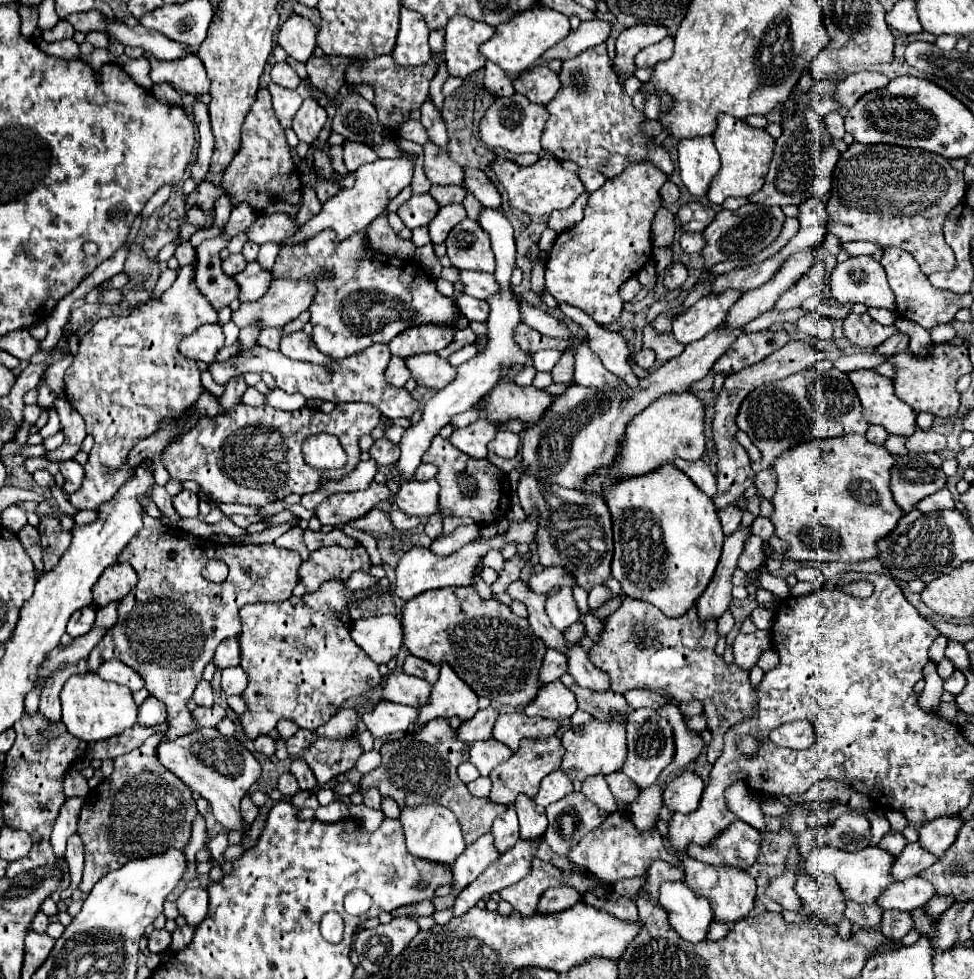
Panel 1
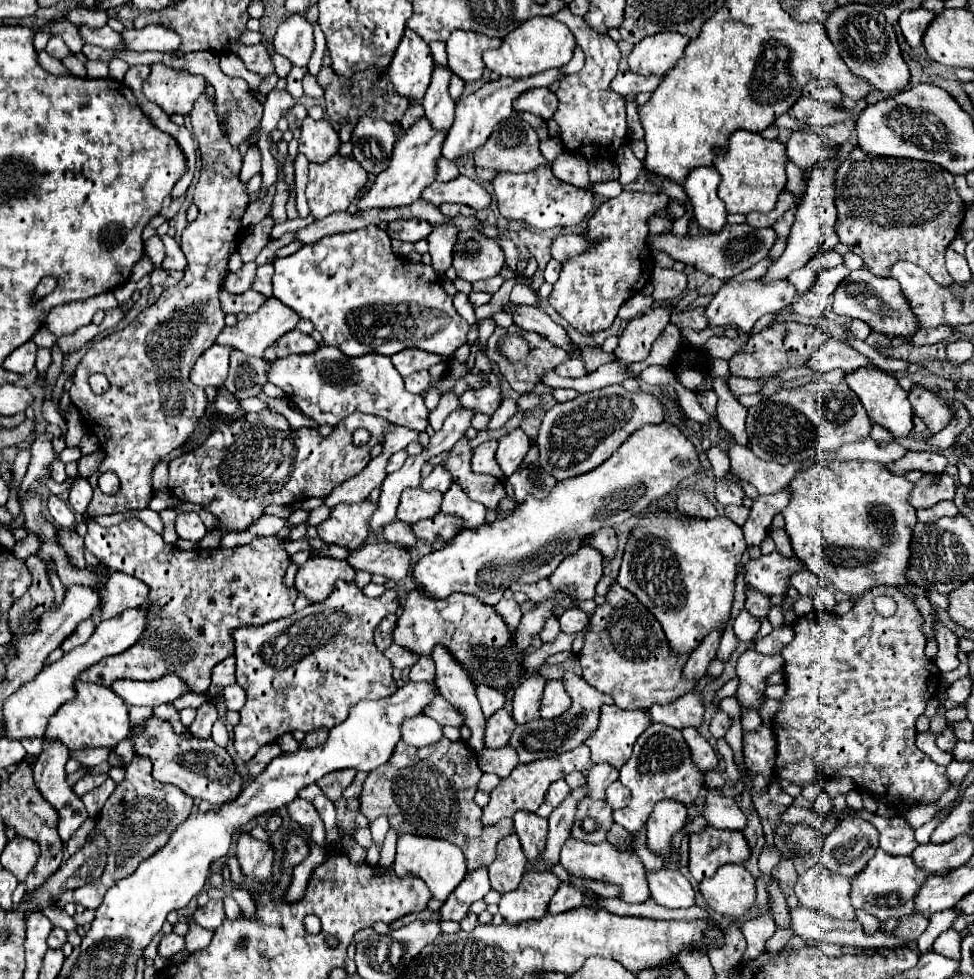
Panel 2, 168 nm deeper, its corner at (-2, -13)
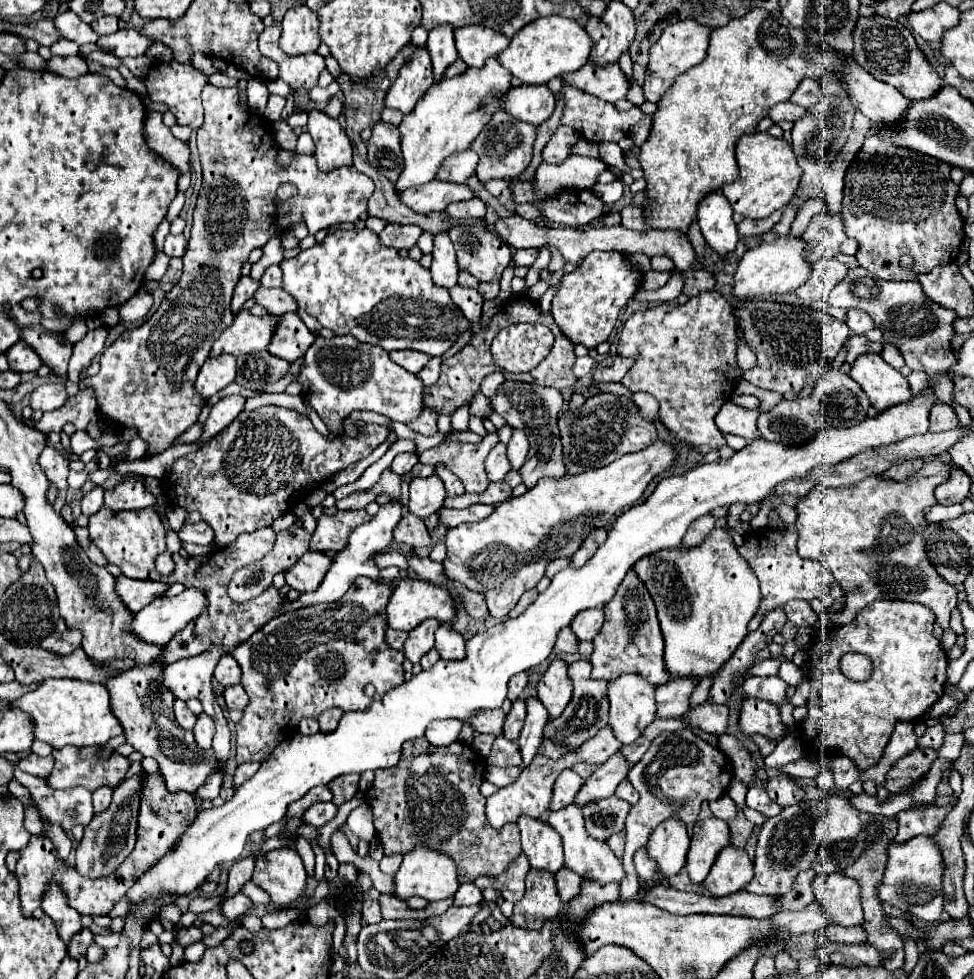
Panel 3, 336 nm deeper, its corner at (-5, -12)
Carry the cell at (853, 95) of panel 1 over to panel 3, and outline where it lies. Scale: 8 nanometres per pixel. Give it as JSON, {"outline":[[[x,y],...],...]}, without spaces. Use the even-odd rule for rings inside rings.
{"outline":[[[784,101],[784,103],[778,103],[774,105],[770,111],[768,111],[768,117],[774,121],[774,123],[780,123],[780,121],[798,121],[800,117],[804,117],[808,111],[800,105],[794,105],[790,101]]]}

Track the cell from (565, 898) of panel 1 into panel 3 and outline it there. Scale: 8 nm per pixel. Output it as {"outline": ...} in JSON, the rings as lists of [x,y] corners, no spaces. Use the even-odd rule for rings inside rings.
{"outline":[[[562,867],[562,869],[556,873],[556,883],[558,883],[560,899],[566,903],[566,901],[570,901],[572,897],[576,897],[576,895],[578,895],[582,879],[580,879],[580,877],[578,877],[578,873],[574,873],[572,869]]]}

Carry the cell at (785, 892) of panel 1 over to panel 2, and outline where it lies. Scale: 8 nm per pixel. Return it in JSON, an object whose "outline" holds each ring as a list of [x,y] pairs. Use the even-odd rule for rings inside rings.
{"outline":[[[805,906],[789,908],[789,920],[793,930],[803,940],[819,940],[819,942],[833,942],[841,946],[857,946],[857,948],[893,948],[903,946],[905,942],[893,938],[885,932],[865,934],[857,920],[841,922],[825,914],[817,914],[815,910],[807,910]]]}

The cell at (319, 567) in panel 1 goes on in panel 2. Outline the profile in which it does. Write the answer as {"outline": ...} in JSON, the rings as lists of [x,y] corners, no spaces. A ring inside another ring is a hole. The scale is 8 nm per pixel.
{"outline":[[[315,556],[299,566],[295,586],[309,598],[309,602],[323,602],[331,594],[337,580],[353,582],[355,570],[345,560]]]}

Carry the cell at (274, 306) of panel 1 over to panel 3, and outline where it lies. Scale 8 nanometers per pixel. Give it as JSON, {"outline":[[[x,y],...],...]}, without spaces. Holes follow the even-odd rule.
{"outline":[[[244,309],[234,317],[232,325],[224,329],[224,333],[214,341],[210,357],[226,353],[240,357],[254,351],[264,351],[270,343],[270,337],[274,335],[274,325],[274,315],[254,317],[250,311]]]}

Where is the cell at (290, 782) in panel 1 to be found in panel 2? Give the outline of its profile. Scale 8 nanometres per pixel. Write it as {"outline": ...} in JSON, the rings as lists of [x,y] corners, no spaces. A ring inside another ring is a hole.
{"outline":[[[295,798],[295,802],[291,802],[291,806],[287,806],[289,816],[301,824],[301,826],[315,826],[315,838],[313,842],[319,846],[325,846],[325,826],[317,814],[317,810],[313,808],[311,802],[303,800],[303,798]]]}

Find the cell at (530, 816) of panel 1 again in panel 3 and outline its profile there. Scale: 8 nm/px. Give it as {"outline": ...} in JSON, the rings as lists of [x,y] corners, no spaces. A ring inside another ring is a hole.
{"outline":[[[532,817],[518,819],[522,849],[534,869],[546,869],[550,873],[558,873],[564,867],[562,857],[562,839],[558,833],[544,821]]]}

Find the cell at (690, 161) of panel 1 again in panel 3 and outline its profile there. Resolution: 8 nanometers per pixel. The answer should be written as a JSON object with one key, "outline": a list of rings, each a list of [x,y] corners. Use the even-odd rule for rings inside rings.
{"outline":[[[714,191],[702,199],[698,207],[698,225],[710,249],[716,251],[720,257],[736,249],[738,245],[736,223],[732,221],[730,203],[720,191]]]}

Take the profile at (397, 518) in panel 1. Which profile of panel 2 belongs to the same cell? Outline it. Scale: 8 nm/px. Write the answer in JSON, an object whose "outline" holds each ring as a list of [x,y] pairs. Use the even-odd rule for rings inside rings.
{"outline":[[[439,512],[435,518],[413,524],[413,534],[425,542],[435,542],[435,540],[449,542],[457,534],[457,526],[459,526],[457,518],[449,518],[447,514]]]}

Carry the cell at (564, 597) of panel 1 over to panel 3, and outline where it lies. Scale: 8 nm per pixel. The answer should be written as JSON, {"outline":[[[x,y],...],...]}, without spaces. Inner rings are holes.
{"outline":[[[586,609],[586,613],[578,613],[572,621],[572,631],[580,641],[592,641],[604,623],[604,611],[602,609]]]}

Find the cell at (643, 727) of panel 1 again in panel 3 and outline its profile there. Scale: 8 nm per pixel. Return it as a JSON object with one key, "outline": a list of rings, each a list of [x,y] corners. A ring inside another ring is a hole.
{"outline":[[[684,729],[662,733],[654,739],[644,757],[628,773],[628,781],[640,793],[640,801],[630,809],[626,819],[626,851],[622,859],[626,879],[620,883],[618,901],[630,901],[638,895],[638,875],[632,863],[632,855],[636,853],[636,849],[648,843],[648,837],[658,827],[658,823],[670,817],[678,817],[686,825],[696,823],[700,805],[704,801],[714,801],[728,791],[728,785],[732,781],[730,775],[732,767],[726,753],[696,737],[692,731]]]}

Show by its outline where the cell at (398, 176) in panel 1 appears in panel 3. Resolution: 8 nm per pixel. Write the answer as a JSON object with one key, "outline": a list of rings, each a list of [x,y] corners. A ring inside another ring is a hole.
{"outline":[[[490,59],[482,69],[466,69],[462,75],[452,79],[442,79],[434,83],[422,101],[414,107],[412,113],[404,115],[400,123],[402,133],[402,153],[404,153],[404,171],[396,181],[396,191],[404,191],[408,187],[422,185],[432,181],[440,163],[456,153],[470,147],[476,135],[490,121],[492,113],[500,109],[502,97],[512,87],[512,75],[498,63],[498,59]]]}

